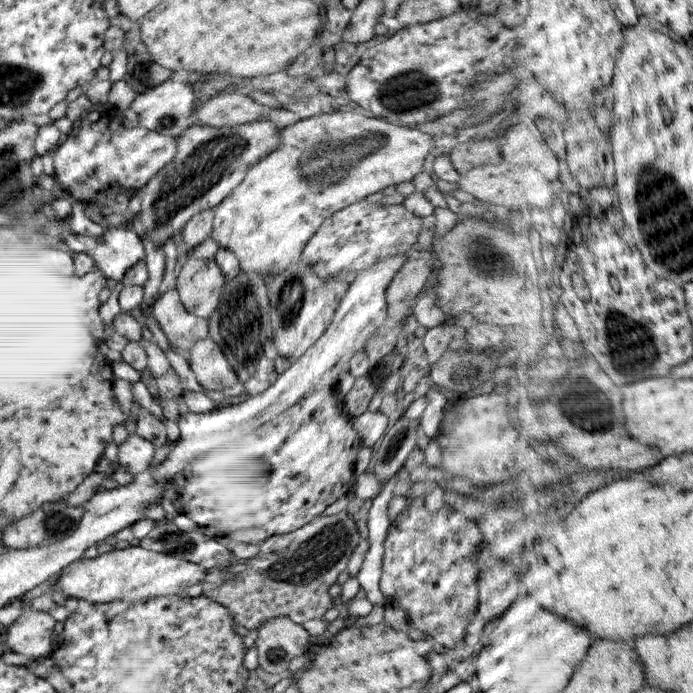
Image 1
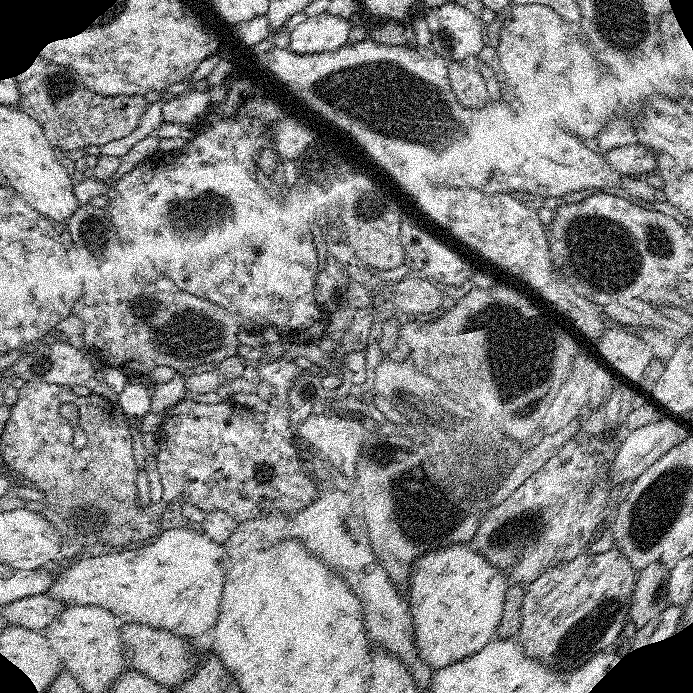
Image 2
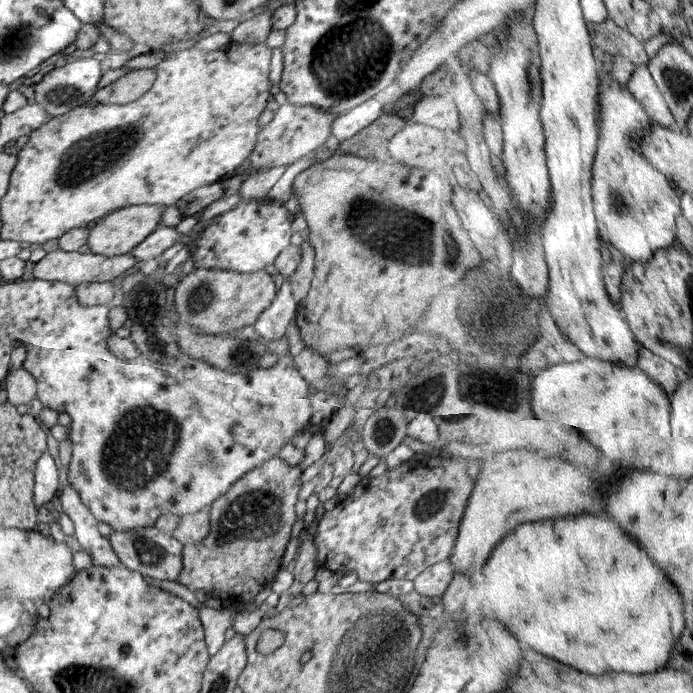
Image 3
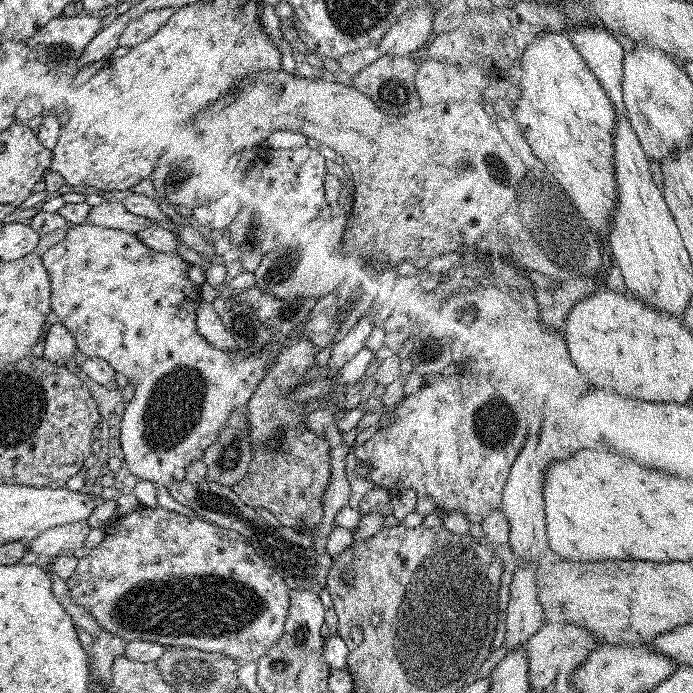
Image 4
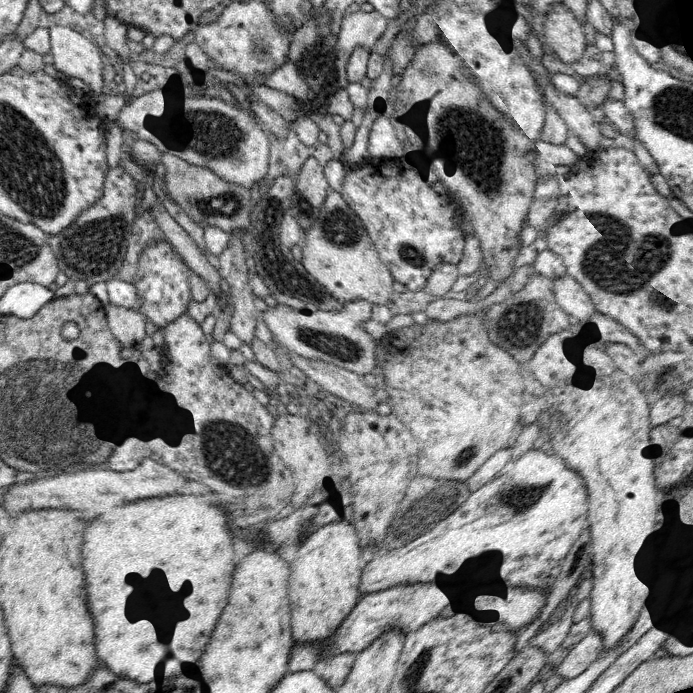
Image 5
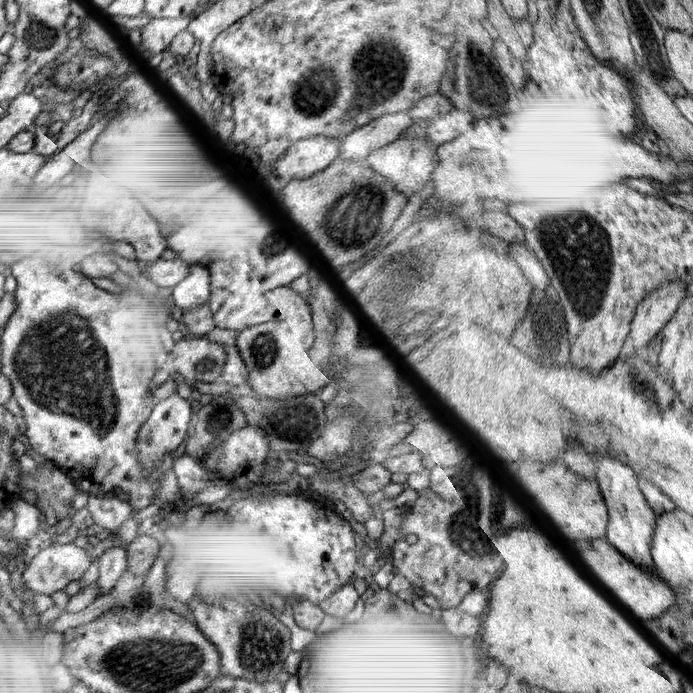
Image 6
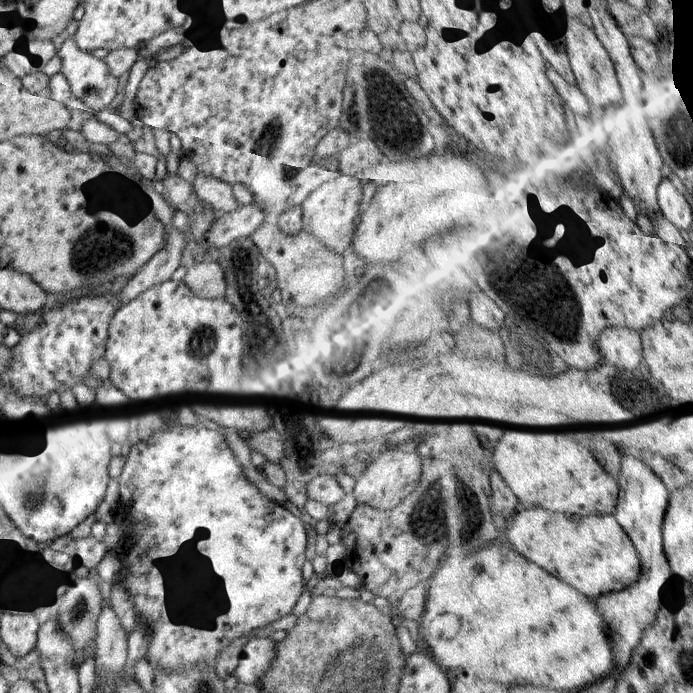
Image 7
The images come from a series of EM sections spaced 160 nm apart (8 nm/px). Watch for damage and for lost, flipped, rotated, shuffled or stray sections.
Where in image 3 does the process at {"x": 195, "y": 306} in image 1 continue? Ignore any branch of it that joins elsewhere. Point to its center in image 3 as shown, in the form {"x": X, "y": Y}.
{"x": 117, "y": 233}

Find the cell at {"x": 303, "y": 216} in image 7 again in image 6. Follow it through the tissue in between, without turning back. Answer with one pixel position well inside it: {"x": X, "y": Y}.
{"x": 406, "y": 163}

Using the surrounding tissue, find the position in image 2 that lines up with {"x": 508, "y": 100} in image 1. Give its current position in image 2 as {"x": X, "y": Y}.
{"x": 660, "y": 320}

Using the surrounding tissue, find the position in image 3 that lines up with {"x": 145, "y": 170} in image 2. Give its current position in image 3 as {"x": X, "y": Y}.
{"x": 87, "y": 447}

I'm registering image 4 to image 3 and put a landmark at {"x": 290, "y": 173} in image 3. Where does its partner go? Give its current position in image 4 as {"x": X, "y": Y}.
{"x": 326, "y": 103}

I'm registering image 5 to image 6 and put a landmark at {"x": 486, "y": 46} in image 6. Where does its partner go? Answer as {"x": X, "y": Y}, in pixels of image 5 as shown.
{"x": 688, "y": 380}

